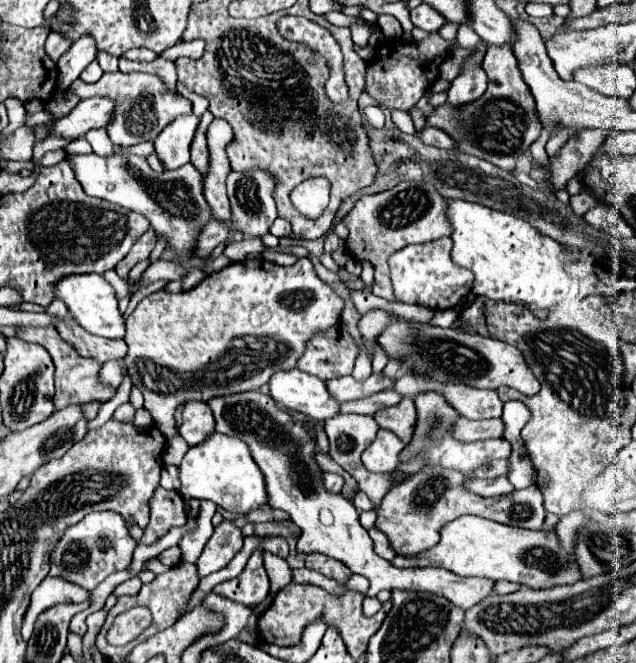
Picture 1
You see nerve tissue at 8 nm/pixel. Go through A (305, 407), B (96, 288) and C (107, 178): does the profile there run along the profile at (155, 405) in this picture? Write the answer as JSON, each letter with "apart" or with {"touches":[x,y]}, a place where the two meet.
{"A":{"touches":[280,371]},"B":{"touches":[125,329]},"C":{"touches":[195,285]}}

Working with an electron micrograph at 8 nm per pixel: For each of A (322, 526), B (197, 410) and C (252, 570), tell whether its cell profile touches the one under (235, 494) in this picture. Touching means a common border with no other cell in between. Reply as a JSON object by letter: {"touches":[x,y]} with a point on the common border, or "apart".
{"A":{"touches":[252,457]},"B":{"touches":[203,441]},"C":"apart"}

